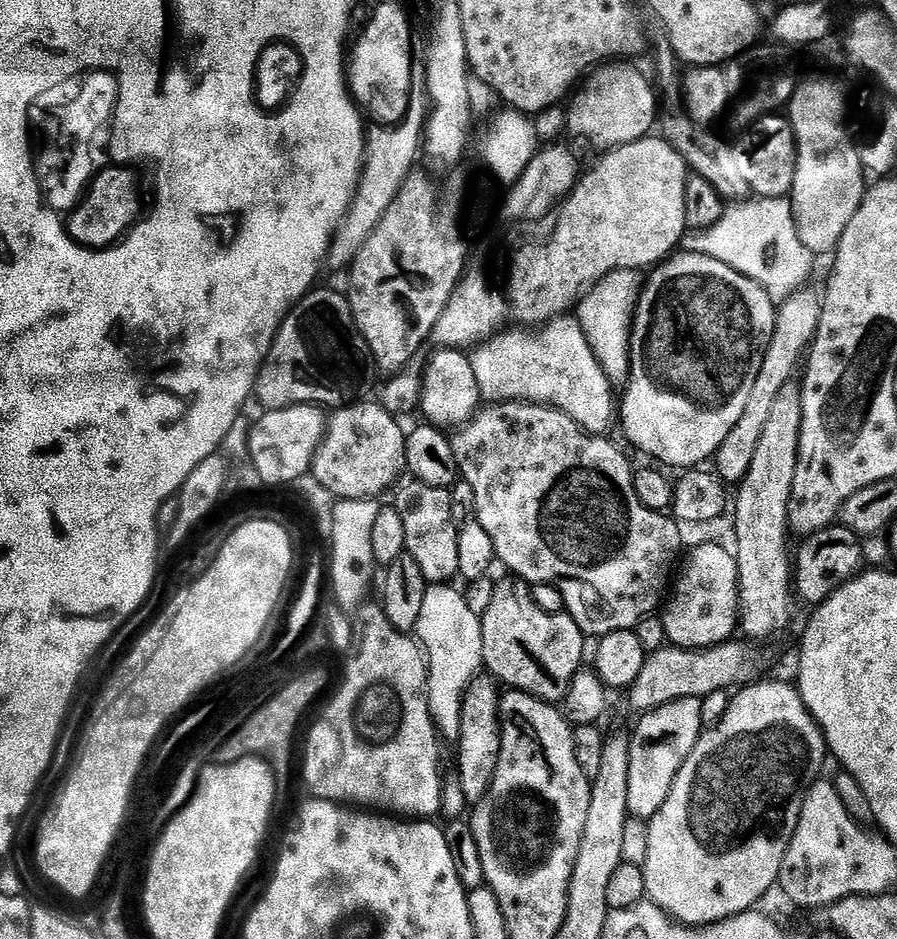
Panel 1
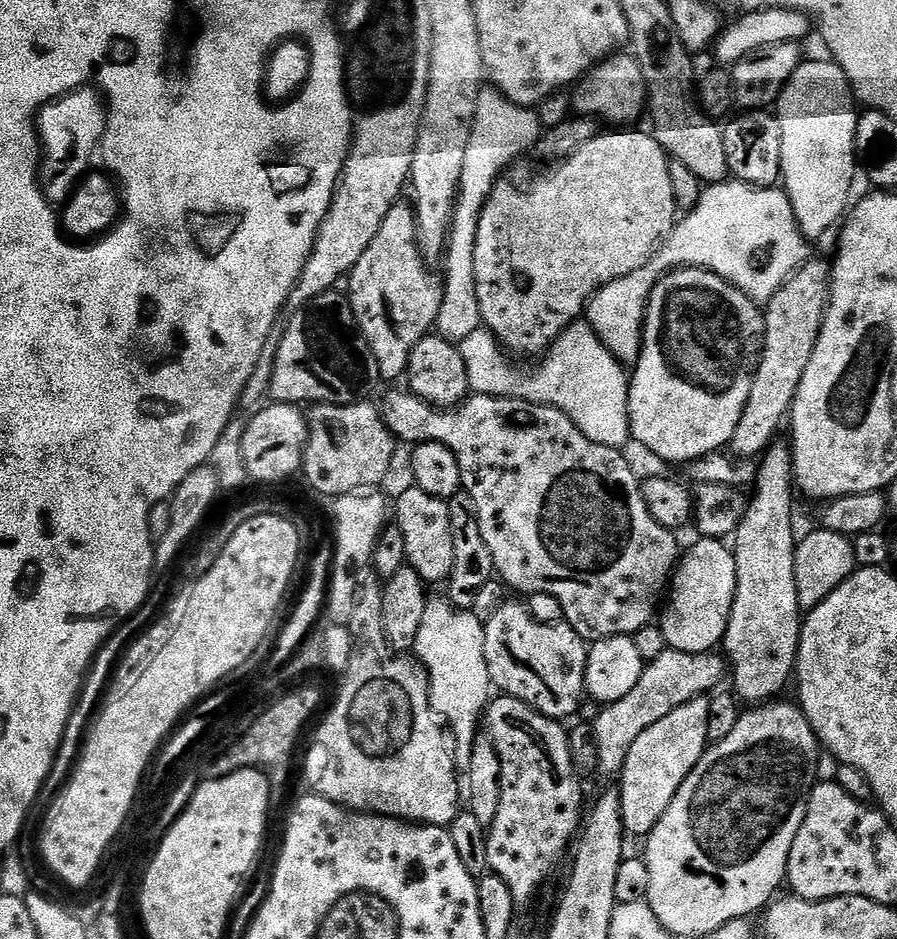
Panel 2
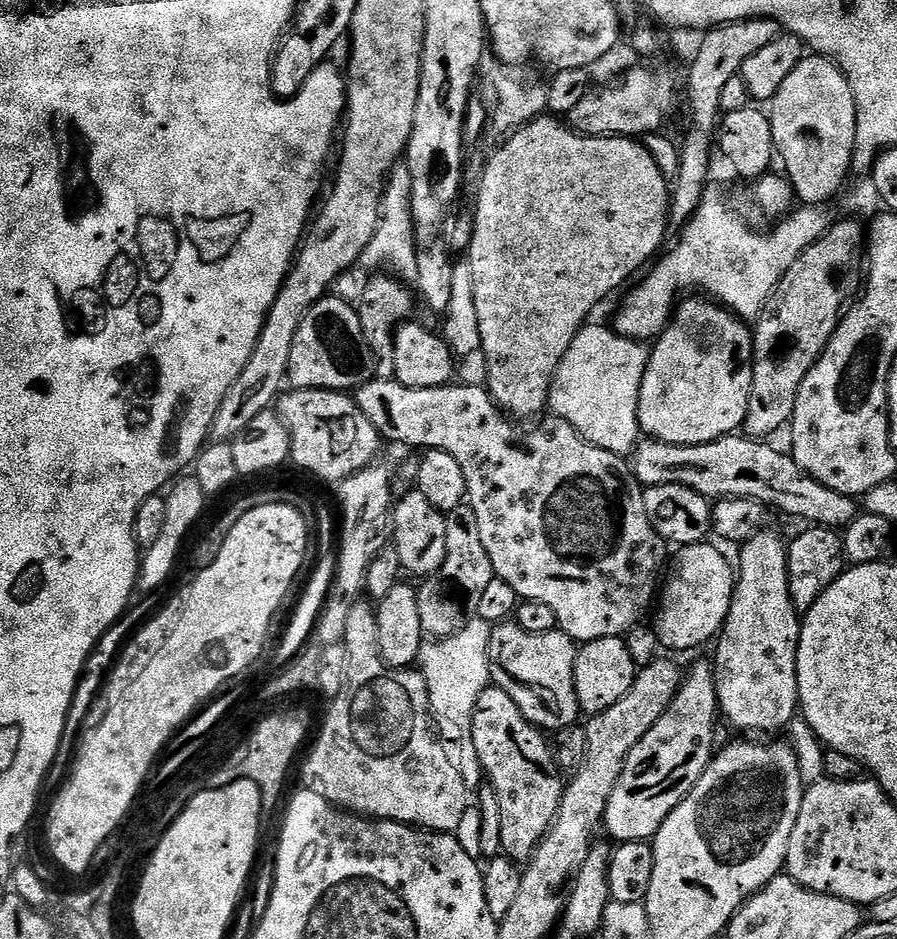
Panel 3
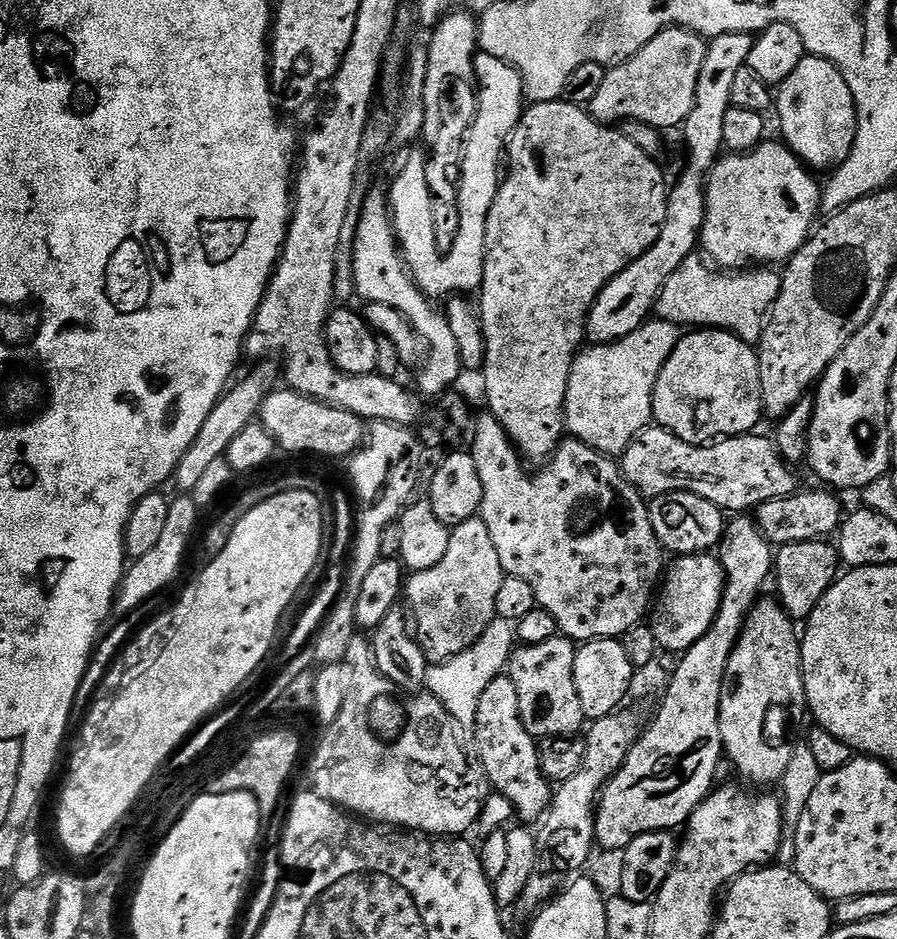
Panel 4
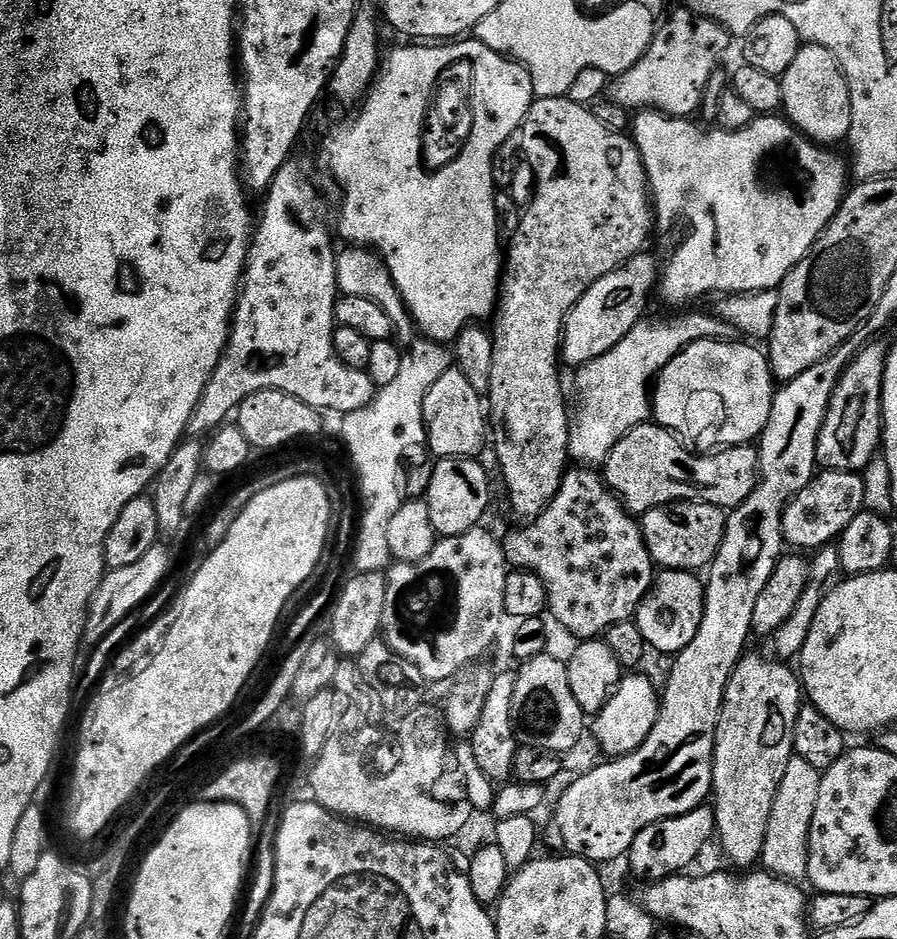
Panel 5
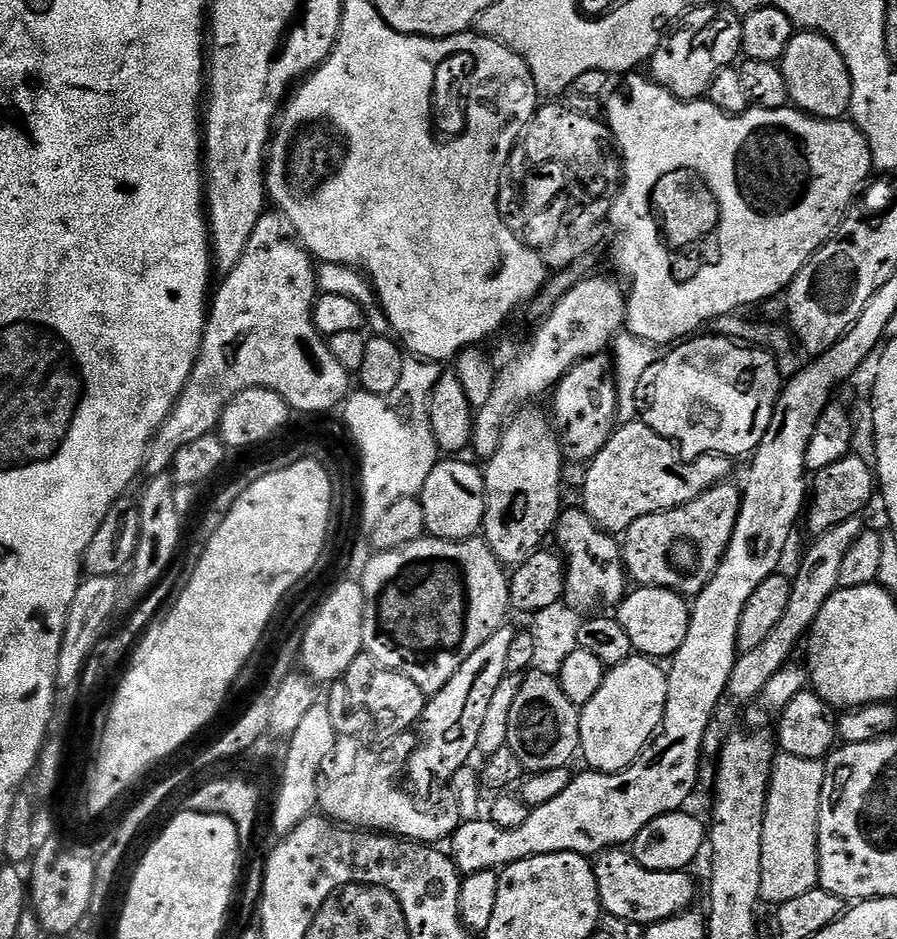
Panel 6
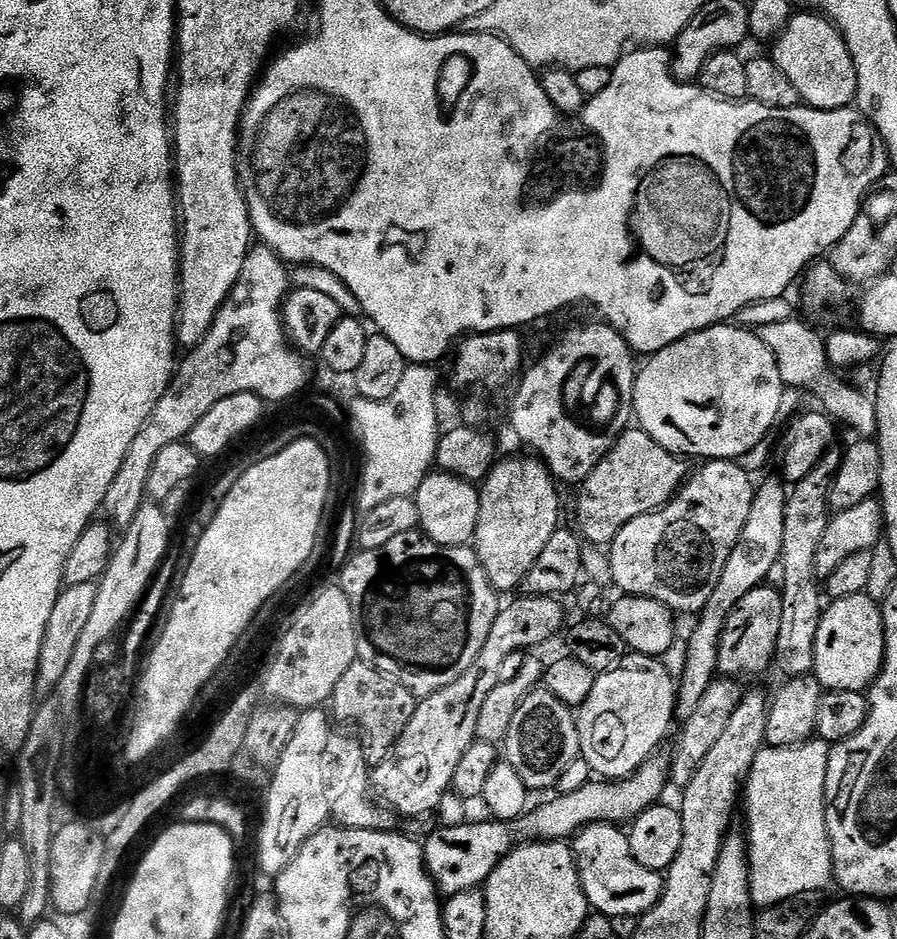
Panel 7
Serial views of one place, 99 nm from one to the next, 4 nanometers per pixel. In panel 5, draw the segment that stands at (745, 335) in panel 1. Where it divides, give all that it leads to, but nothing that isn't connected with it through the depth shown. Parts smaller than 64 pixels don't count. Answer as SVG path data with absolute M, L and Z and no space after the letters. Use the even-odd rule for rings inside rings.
M703 340L681 350L654 381L650 412L655 423L667 428L673 436L696 450L719 450L751 445L764 433L774 395L774 377L768 357L761 349L759 352L751 346L756 347L748 342L731 344L725 340Z

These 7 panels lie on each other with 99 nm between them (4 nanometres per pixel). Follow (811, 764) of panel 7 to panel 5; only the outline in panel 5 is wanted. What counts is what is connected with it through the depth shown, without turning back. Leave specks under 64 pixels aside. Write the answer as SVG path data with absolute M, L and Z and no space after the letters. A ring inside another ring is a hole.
M793 755L791 762L786 766L786 778L782 778L778 786L778 794L774 798L774 810L770 810L770 822L764 835L762 864L773 876L800 882L808 875L808 835L810 834L810 822L814 818L814 802L818 802L821 775L822 773L814 770L814 766L810 766L810 762L806 762L801 756Z

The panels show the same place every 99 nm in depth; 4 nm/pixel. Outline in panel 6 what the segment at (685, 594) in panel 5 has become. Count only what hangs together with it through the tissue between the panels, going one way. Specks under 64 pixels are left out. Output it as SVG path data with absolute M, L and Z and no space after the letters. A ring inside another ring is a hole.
M633 587L618 606L618 619L622 630L630 634L633 649L644 657L671 658L678 646L686 642L686 630L690 626L691 617L689 601L679 592L665 588Z

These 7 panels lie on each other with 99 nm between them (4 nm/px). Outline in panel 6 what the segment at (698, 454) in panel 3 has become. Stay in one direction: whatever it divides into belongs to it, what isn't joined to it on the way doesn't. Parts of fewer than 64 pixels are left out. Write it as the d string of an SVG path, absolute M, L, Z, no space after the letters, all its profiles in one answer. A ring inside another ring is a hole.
M624 422L613 431L612 437L602 446L602 450L587 465L584 473L582 491L584 491L583 511L604 532L623 534L638 518L651 512L668 512L683 504L689 504L715 484L725 483L732 472L733 461L727 456L699 456L696 460L685 460L671 440L662 438L650 426L643 422Z

